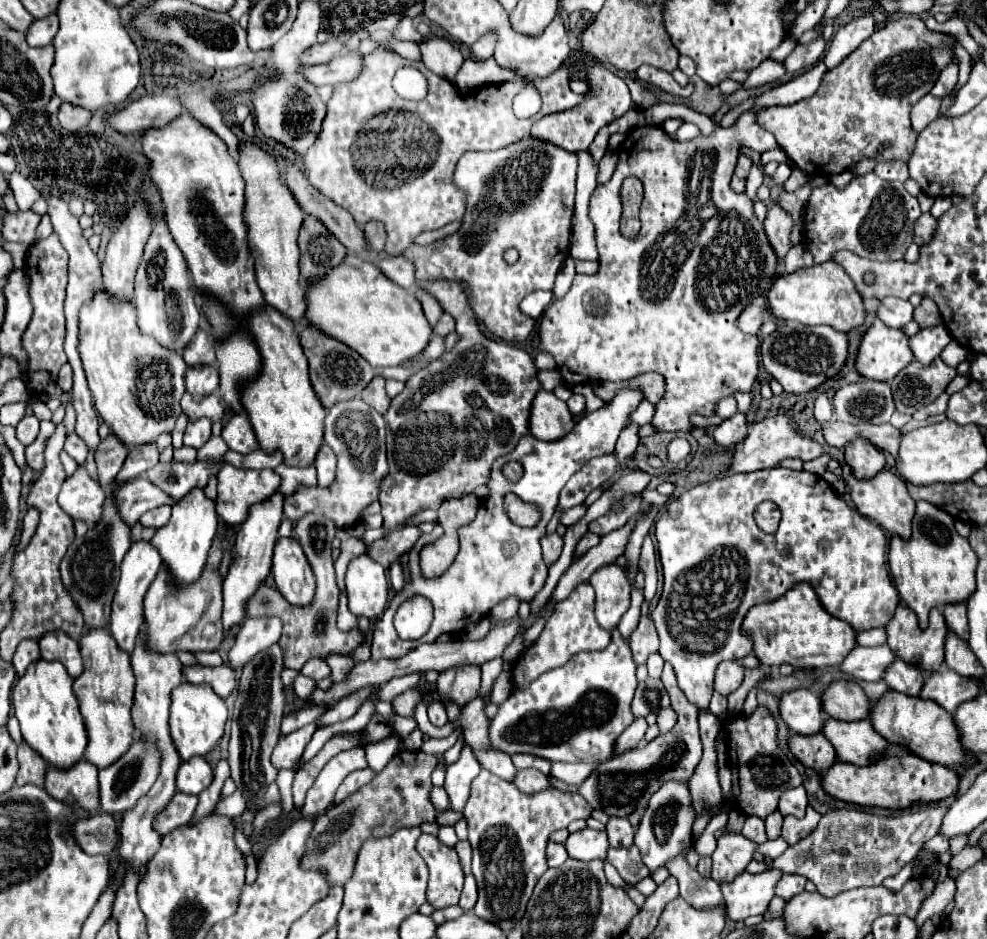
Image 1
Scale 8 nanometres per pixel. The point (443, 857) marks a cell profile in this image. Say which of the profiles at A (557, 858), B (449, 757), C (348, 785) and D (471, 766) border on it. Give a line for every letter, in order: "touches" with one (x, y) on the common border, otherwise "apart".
A: apart
B: apart
C: apart
D: apart

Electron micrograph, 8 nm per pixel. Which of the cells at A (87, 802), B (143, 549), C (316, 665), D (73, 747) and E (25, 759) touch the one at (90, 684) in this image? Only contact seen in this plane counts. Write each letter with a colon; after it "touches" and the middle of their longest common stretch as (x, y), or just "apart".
A: touches (90, 763)
B: touches (116, 643)
C: apart
D: touches (81, 715)
E: apart

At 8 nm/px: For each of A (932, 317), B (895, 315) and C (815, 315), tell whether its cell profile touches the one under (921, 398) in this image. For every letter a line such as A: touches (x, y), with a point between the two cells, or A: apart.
A: apart
B: apart
C: apart

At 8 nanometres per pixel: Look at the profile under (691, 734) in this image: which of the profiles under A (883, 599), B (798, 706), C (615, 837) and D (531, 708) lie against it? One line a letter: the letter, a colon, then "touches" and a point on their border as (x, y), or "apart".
A: touches (680, 687)
B: apart
C: touches (619, 816)
D: touches (607, 759)

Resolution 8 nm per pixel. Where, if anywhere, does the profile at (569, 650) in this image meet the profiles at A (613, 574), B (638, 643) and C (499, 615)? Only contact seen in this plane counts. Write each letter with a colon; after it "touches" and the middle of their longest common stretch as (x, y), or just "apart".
A: touches (593, 608)
B: apart
C: apart

